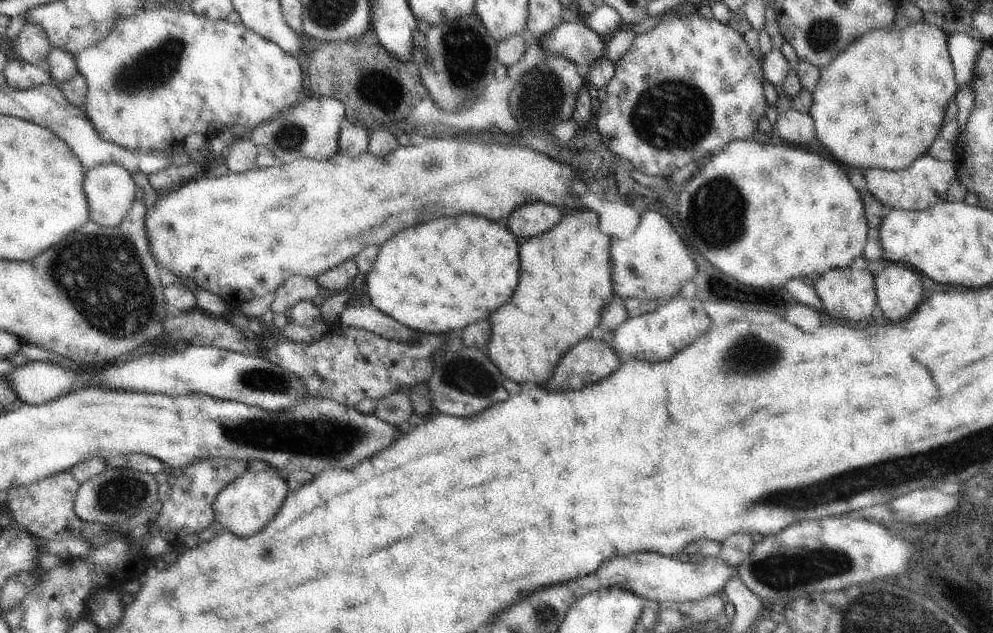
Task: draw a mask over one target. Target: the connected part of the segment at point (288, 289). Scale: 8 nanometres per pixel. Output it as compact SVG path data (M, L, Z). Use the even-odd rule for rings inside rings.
M293 276L276 290L271 310L273 314L287 314L300 301L312 301L320 292L316 279Z

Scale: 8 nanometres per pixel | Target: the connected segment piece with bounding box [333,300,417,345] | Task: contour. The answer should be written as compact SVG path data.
M359 300L348 303L333 325L366 329L382 338L405 345L412 345L417 340L415 330L386 316L372 304L370 307L362 305Z

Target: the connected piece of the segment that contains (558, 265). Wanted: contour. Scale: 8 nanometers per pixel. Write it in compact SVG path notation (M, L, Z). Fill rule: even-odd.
M575 207L574 209L568 210L554 228L524 240L522 246L520 246L520 282L518 282L518 288L516 288L512 300L510 300L504 308L500 308L498 312L494 312L492 318L490 318L494 332L491 334L486 353L490 357L490 360L498 367L498 370L500 370L502 378L510 378L510 380L516 380L516 382L522 382L522 384L524 384L524 382L544 384L544 380L548 380L548 376L552 376L552 372L554 372L554 369L558 366L560 359L579 342L591 336L592 330L599 325L603 312L615 295L613 291L611 239L609 236L600 232L598 213L596 211L586 209L585 207Z

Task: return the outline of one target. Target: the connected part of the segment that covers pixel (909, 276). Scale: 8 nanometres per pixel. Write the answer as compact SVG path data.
M890 263L875 276L875 291L882 314L892 322L900 322L920 306L924 288L916 270Z

